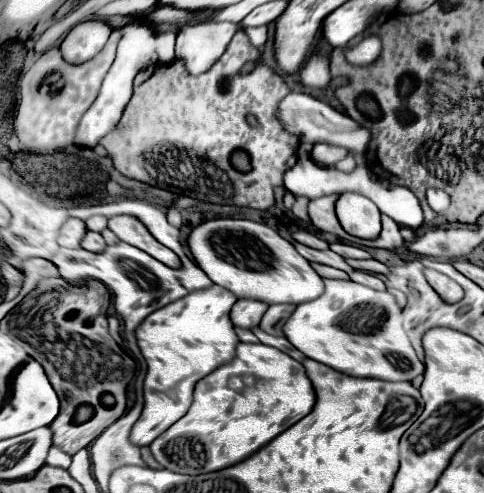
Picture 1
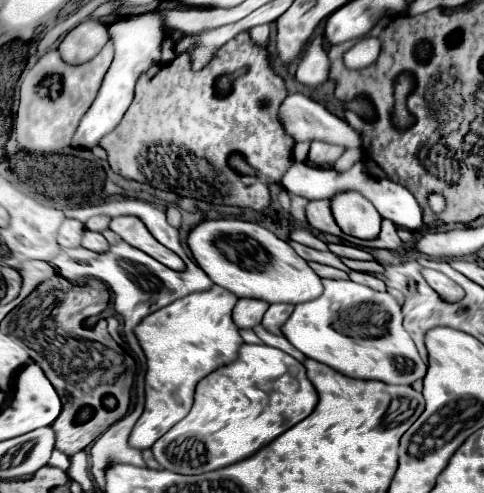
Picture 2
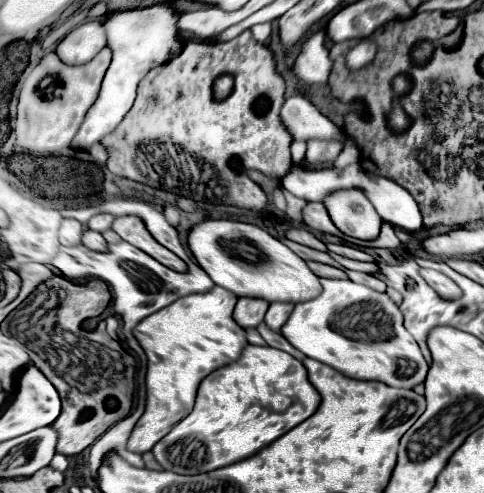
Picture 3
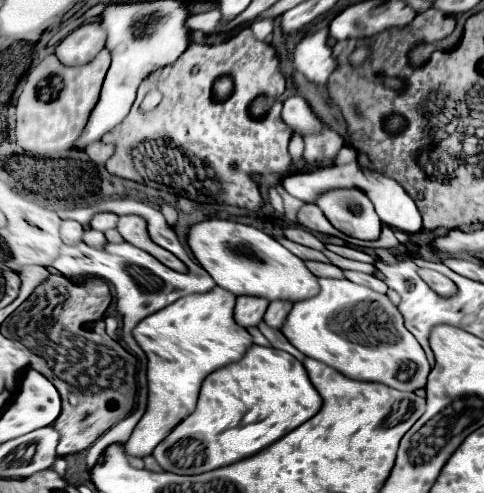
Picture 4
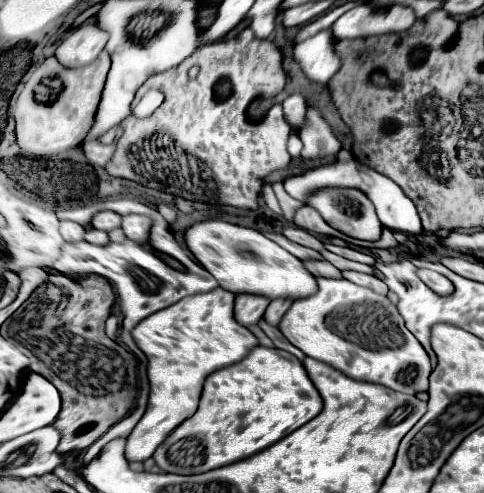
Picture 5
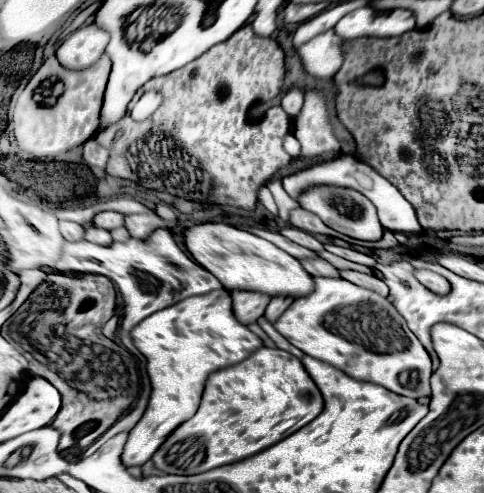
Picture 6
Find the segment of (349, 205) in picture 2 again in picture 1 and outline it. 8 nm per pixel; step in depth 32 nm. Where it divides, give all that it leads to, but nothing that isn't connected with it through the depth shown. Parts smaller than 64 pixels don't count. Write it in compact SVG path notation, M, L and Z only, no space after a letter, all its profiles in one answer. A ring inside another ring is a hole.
M346 192L336 202L336 214L348 234L366 240L378 238L382 228L380 210L370 198L356 192Z

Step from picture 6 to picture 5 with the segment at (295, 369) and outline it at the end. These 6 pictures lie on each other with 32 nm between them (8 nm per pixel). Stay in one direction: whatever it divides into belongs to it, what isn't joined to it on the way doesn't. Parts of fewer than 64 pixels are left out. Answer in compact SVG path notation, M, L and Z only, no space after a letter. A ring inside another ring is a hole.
M254 346L244 360L206 378L198 410L156 448L154 460L170 474L202 474L268 448L320 410L322 398L296 356L278 348Z

